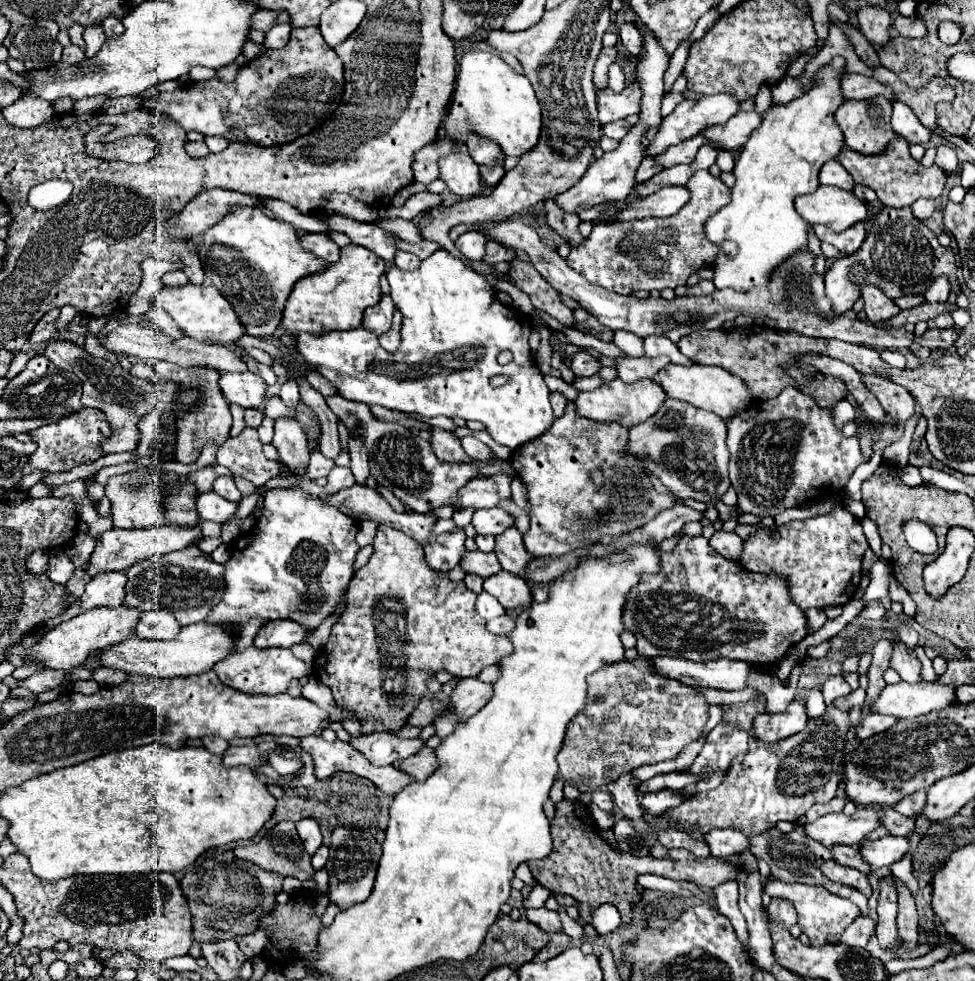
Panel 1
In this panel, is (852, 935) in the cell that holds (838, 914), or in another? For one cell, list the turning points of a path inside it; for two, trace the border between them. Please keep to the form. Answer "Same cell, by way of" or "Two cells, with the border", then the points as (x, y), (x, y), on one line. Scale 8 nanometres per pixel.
Two cells, with the border (828, 943), (827, 938), (830, 935), (840, 934), (848, 925), (851, 925), (858, 919), (860, 915)

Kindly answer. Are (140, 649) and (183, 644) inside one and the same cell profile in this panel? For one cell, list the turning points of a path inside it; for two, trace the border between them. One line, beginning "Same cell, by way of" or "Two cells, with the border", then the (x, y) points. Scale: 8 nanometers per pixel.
Same cell, by way of (162, 647)

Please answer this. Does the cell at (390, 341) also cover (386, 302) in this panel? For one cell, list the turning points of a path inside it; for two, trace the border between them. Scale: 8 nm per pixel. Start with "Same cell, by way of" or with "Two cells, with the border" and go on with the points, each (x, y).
Two cells, with the border (378, 337), (382, 336), (383, 334), (385, 334), (385, 332), (388, 332), (391, 329), (393, 314), (396, 309)

